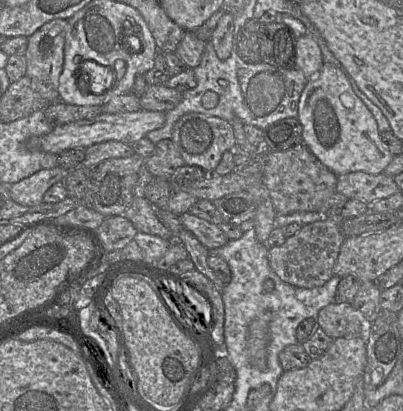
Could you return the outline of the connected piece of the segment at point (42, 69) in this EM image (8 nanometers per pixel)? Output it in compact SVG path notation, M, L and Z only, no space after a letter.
M55 19L28 37L26 76L48 104L60 101L59 78L64 65L67 25L68 20Z

